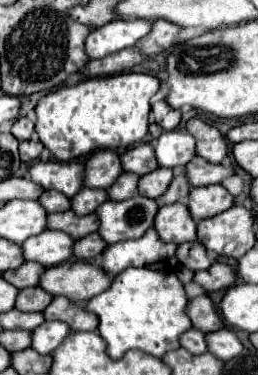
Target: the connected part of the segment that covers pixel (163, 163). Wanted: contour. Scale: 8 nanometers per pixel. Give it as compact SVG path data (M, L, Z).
M174 129L174 131L164 131L154 145L156 159L160 167L170 167L170 169L180 169L182 165L188 165L192 157L196 155L196 143L190 133L184 129Z

